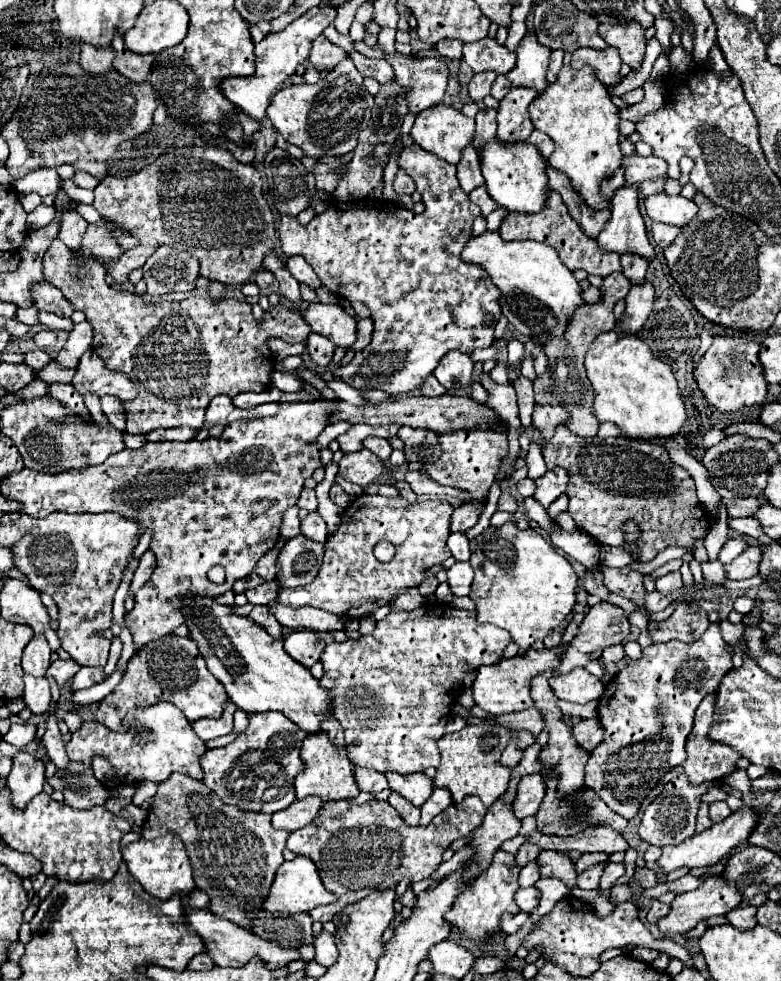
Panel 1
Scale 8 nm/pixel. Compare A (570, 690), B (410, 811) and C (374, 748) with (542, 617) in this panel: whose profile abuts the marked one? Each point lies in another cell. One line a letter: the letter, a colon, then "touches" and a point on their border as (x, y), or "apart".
A: apart
B: apart
C: touches (494, 624)

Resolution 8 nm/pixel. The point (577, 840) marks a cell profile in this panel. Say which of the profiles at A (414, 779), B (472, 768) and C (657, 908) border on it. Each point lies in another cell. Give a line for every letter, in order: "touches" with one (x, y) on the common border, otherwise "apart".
A: apart
B: apart
C: apart

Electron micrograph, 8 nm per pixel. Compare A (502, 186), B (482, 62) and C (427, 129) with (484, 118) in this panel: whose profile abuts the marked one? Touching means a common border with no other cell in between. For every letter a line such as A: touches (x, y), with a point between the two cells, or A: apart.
A: touches (488, 143)
B: apart
C: touches (474, 130)

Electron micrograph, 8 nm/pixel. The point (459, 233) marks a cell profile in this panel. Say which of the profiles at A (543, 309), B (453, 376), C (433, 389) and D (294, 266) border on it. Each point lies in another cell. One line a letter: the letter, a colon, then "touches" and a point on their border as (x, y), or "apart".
A: touches (484, 272)
B: touches (445, 355)
C: touches (425, 380)
D: touches (309, 265)

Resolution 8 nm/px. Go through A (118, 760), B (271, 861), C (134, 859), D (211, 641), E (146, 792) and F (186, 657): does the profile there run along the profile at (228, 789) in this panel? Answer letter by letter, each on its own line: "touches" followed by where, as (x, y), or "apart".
A: touches (200, 764)
B: touches (228, 803)
C: apart
D: touches (285, 717)
E: apart
F: apart

